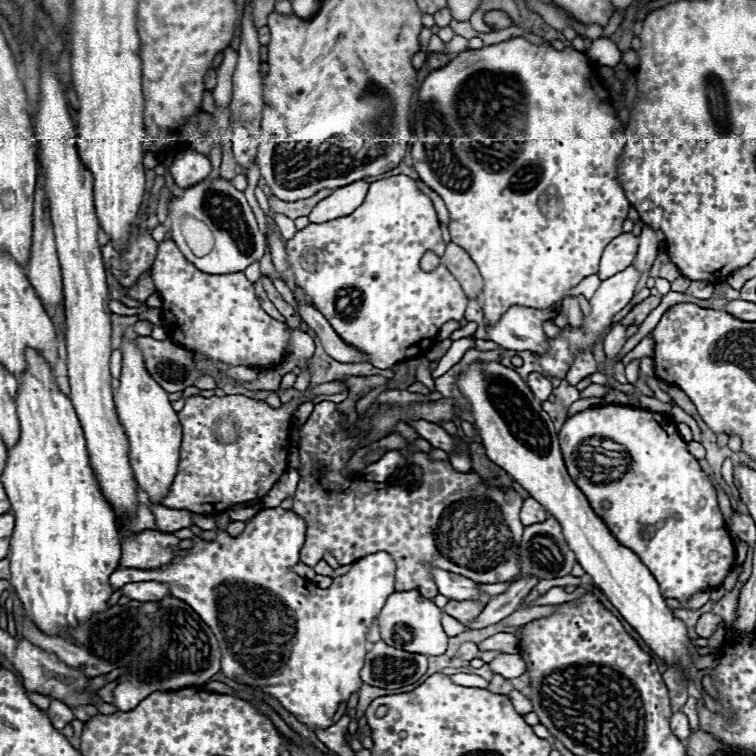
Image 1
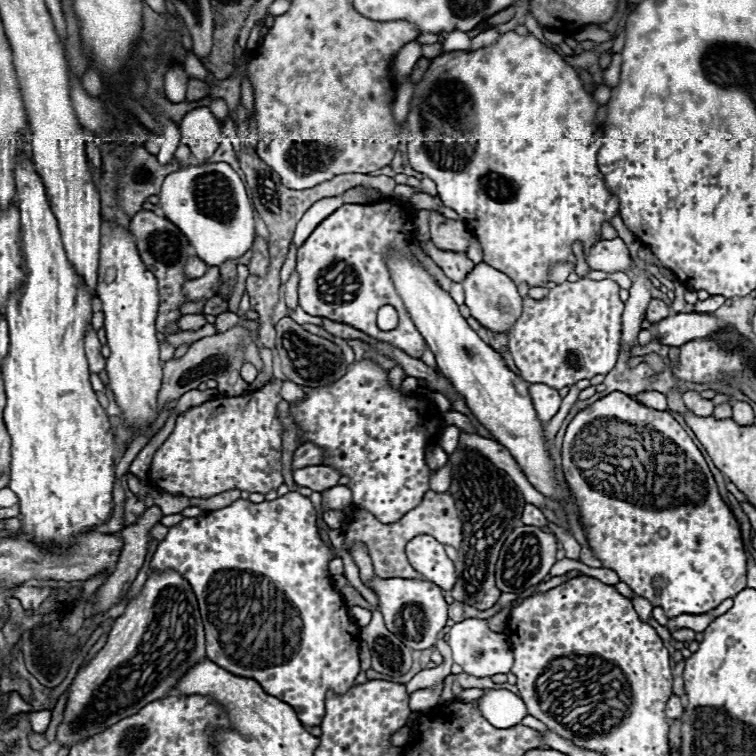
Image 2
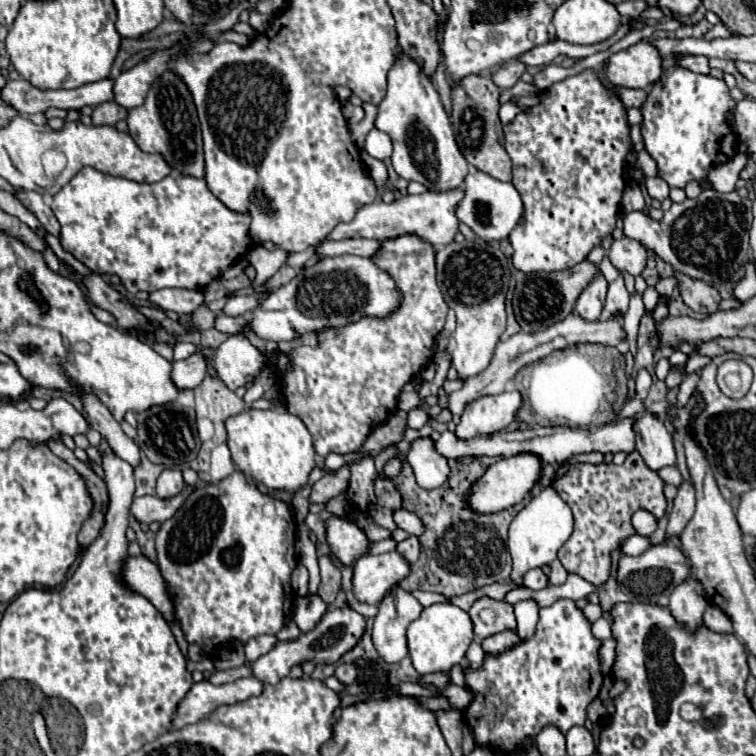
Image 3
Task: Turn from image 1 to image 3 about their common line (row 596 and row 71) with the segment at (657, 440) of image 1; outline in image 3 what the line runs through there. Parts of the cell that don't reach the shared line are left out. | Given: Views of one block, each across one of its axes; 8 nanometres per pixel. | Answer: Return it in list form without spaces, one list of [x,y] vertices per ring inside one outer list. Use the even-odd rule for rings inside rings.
[[[666,58],[664,74],[642,106],[642,136],[646,150],[658,162],[660,178],[684,188],[690,180],[704,180],[714,164],[728,162],[736,154],[734,124],[726,120],[726,112],[734,110],[734,104],[724,80],[674,68],[674,58]]]

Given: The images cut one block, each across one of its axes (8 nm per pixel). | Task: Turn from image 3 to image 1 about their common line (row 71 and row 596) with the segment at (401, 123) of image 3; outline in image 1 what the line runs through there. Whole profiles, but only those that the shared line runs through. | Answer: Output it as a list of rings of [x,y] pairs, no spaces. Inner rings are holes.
[[[418,590],[394,592],[386,600],[386,606],[382,608],[382,612],[378,616],[378,628],[380,628],[382,640],[392,648],[398,648],[398,650],[404,650],[410,654],[440,656],[440,654],[444,654],[446,644],[448,644],[448,636],[440,624],[440,612],[442,610],[432,600],[420,596]]]

